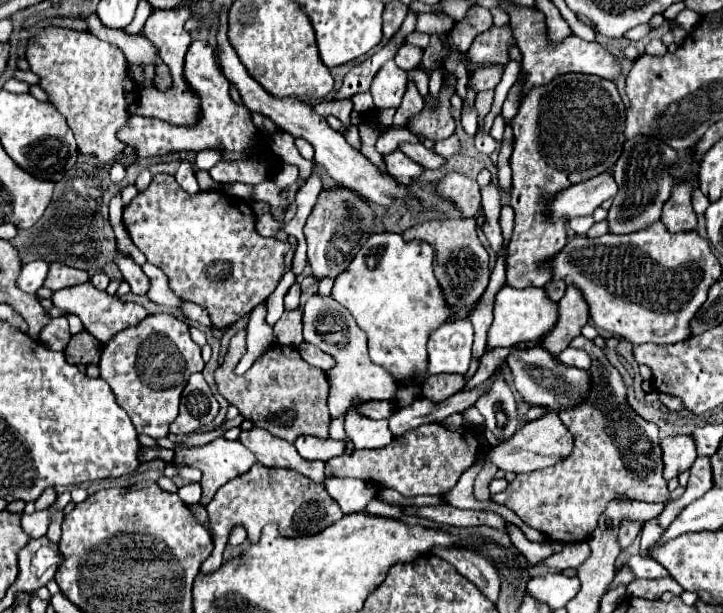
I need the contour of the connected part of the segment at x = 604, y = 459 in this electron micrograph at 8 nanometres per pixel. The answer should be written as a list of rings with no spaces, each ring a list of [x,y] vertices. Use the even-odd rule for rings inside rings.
[[[579,335],[571,341],[571,347],[587,351],[593,359],[589,369],[591,393],[587,401],[559,413],[559,419],[575,441],[571,455],[553,467],[517,475],[505,491],[491,495],[491,501],[511,509],[529,527],[545,533],[547,539],[557,543],[587,541],[599,515],[605,511],[605,505],[613,499],[667,503],[671,497],[667,481],[663,479],[659,427],[641,419],[627,405],[625,383],[619,371],[607,361],[603,351],[593,345],[593,341]],[[593,381],[617,381],[617,385],[609,385],[609,389],[617,389],[617,393],[609,393],[609,397],[593,397]]]

